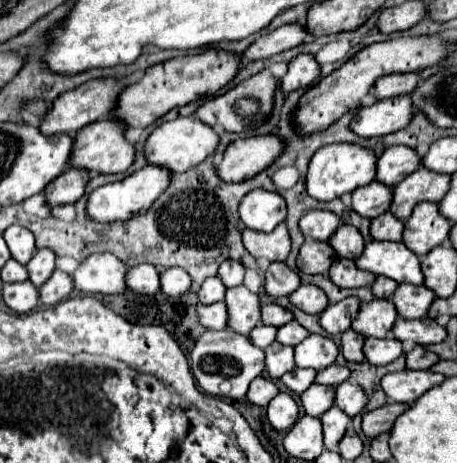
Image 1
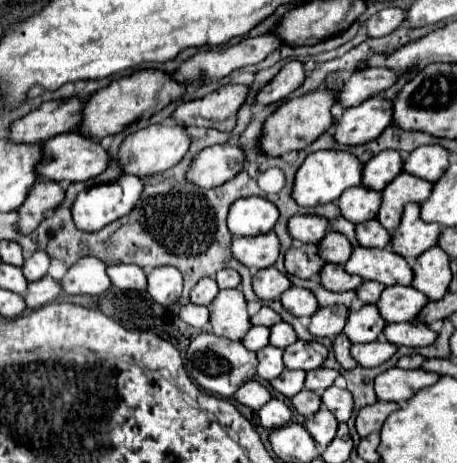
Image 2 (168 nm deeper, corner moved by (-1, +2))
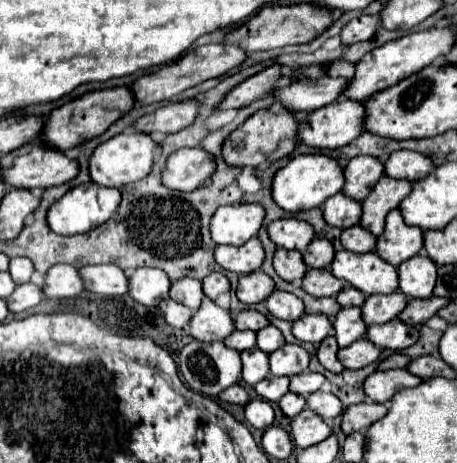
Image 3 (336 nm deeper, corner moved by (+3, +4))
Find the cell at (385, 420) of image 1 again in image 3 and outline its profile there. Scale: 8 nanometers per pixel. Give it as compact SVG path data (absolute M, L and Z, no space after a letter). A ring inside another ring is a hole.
M362 402L362 404L354 404L348 406L344 410L344 418L342 418L342 432L344 434L352 434L352 432L366 432L370 424L374 424L376 420L380 420L382 416L386 416L386 406L384 404L376 404L376 402Z

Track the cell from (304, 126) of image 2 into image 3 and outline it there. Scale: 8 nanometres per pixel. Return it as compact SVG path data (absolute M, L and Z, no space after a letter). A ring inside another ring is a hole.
M258 110L224 140L222 160L228 166L238 166L238 168L246 168L246 166L258 168L264 162L276 162L288 156L298 144L296 130L298 130L298 118L292 112L282 110L280 114L274 114L272 110Z

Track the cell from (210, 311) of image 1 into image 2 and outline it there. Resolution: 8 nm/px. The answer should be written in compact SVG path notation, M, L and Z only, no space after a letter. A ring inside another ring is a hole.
M184 304L180 310L180 318L196 328L208 328L210 322L210 308L208 306L198 306L198 304Z

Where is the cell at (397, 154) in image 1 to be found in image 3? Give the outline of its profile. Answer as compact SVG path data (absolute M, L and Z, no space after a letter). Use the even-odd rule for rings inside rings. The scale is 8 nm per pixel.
M356 156L344 168L346 184L342 192L352 200L362 202L370 194L374 184L380 180L382 174L384 174L384 164L378 158Z

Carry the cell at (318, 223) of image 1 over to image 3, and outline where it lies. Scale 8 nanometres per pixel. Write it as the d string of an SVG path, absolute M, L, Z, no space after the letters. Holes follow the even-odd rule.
M284 218L270 222L268 236L278 248L304 252L308 242L314 238L314 228L298 218Z

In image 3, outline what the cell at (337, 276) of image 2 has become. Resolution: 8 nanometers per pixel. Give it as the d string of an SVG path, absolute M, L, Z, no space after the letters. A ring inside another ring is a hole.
M328 268L322 270L308 270L302 280L302 290L312 296L336 296L342 290L344 282L334 278Z

